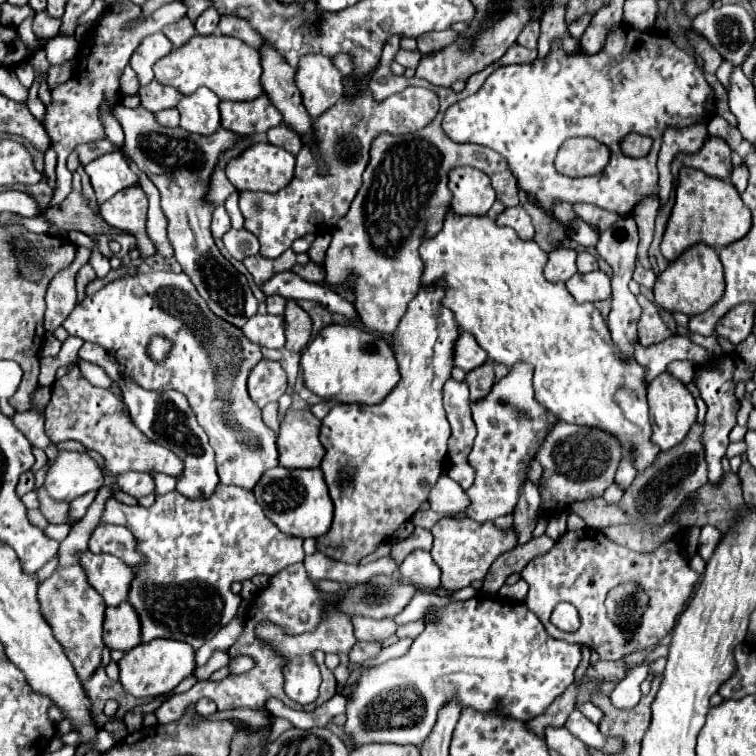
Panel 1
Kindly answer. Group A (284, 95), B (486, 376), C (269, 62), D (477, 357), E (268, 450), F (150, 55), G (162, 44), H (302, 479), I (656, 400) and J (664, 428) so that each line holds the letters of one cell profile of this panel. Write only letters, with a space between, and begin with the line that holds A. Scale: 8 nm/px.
A C
B
D
E
F G
H
I J

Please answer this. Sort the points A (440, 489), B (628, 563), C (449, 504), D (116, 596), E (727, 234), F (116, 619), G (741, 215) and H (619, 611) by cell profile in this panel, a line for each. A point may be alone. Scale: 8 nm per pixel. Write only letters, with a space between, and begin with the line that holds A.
A C
B
D
E G
F
H

